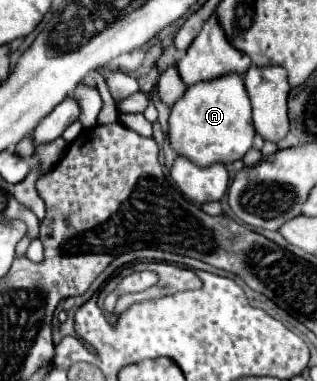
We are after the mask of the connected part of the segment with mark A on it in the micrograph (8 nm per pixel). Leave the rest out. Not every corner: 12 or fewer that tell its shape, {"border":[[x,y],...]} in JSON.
{"border":[[242,78],[190,86],[170,148],[206,168],[242,160],[254,134]]}

